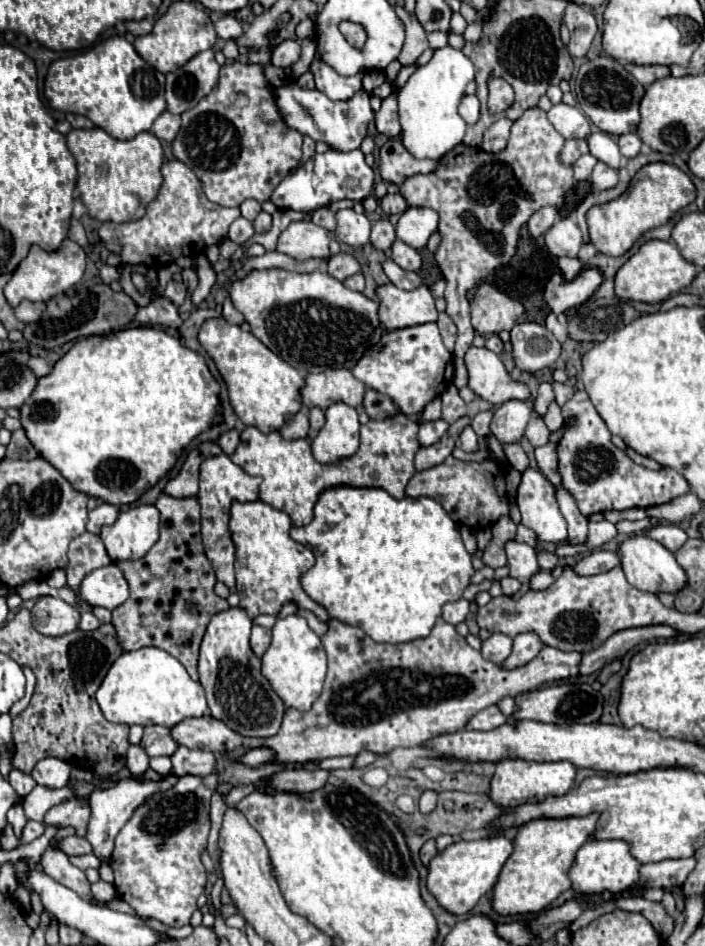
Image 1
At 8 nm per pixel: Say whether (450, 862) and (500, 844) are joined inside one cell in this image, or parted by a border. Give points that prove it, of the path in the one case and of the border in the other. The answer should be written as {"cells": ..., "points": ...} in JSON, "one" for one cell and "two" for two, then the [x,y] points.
{"cells":"one","points":[[487,863]]}

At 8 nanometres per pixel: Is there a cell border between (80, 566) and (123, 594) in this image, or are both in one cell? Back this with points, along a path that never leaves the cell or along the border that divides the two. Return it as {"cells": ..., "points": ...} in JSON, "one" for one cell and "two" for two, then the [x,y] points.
{"cells":"two","points":[[94,608],[84,599],[81,599],[79,595],[81,583],[91,571],[109,565],[112,562]]}

